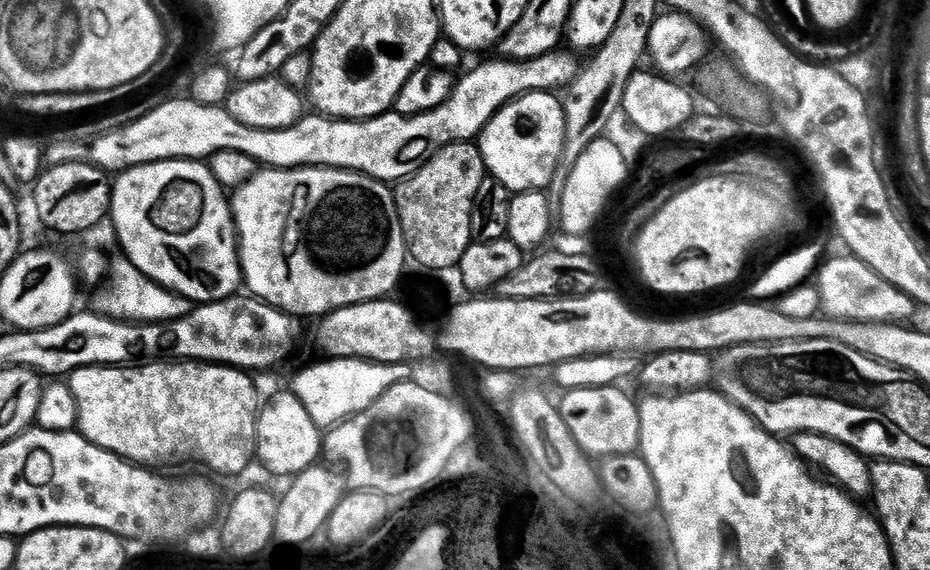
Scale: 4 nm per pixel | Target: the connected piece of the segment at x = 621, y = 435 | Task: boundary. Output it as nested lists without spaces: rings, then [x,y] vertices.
[[[620,386],[570,389],[558,400],[562,418],[568,421],[574,442],[589,457],[630,455],[640,446],[640,410]]]

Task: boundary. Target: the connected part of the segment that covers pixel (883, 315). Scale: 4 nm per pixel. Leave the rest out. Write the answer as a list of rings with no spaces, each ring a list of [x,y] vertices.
[[[855,256],[825,259],[819,269],[818,287],[820,289],[820,306],[823,315],[833,316],[835,320],[854,320],[867,324],[886,324],[907,321],[907,316],[914,309],[913,300],[902,290],[878,275],[870,266],[866,266]]]

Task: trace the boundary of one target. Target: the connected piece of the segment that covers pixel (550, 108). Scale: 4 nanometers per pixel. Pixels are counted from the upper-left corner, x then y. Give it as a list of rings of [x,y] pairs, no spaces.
[[[527,92],[524,96],[517,96],[515,100],[510,101],[507,106],[502,109],[490,123],[484,127],[484,131],[478,137],[478,147],[482,158],[484,159],[485,169],[494,177],[498,182],[502,182],[502,186],[506,186],[508,191],[515,194],[518,192],[539,192],[547,189],[552,183],[555,170],[563,158],[564,139],[566,138],[566,118],[564,117],[564,105],[559,95],[552,92]]]

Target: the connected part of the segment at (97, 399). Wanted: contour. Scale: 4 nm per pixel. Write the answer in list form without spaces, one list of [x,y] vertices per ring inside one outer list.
[[[194,360],[183,362],[149,362],[139,366],[93,366],[79,368],[67,377],[66,383],[72,389],[74,402],[78,402],[78,431],[86,437],[94,446],[102,450],[110,450],[118,454],[130,464],[141,466],[160,466],[156,464],[168,464],[171,460],[197,460],[224,476],[236,476],[248,468],[248,463],[253,463],[256,454],[256,420],[260,417],[262,399],[256,384],[251,380],[247,371],[239,368],[229,368],[226,364],[202,364]]]

